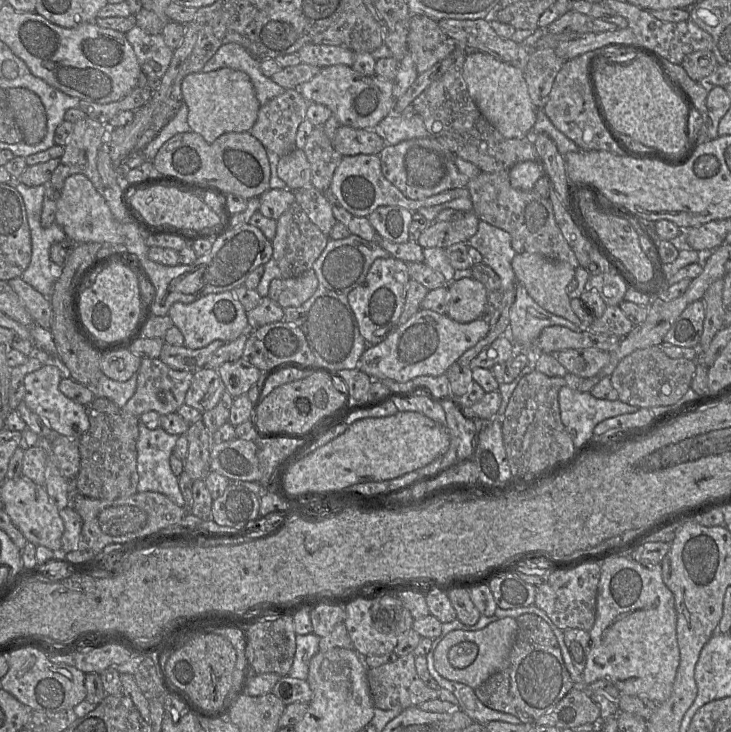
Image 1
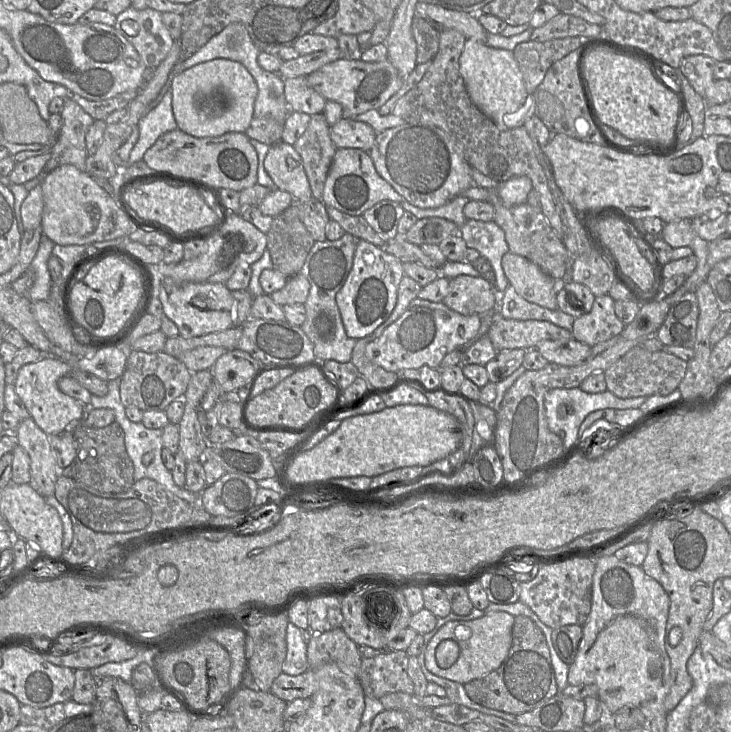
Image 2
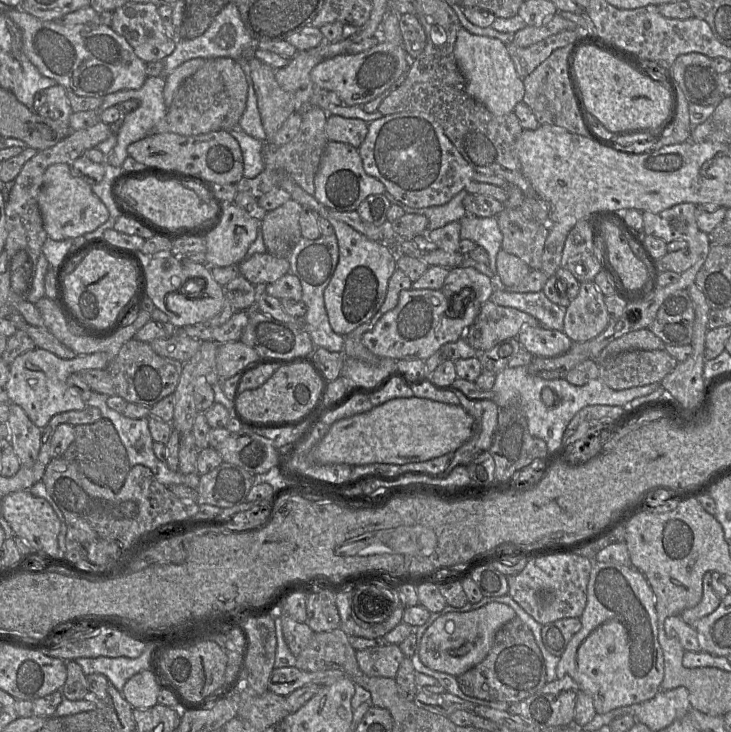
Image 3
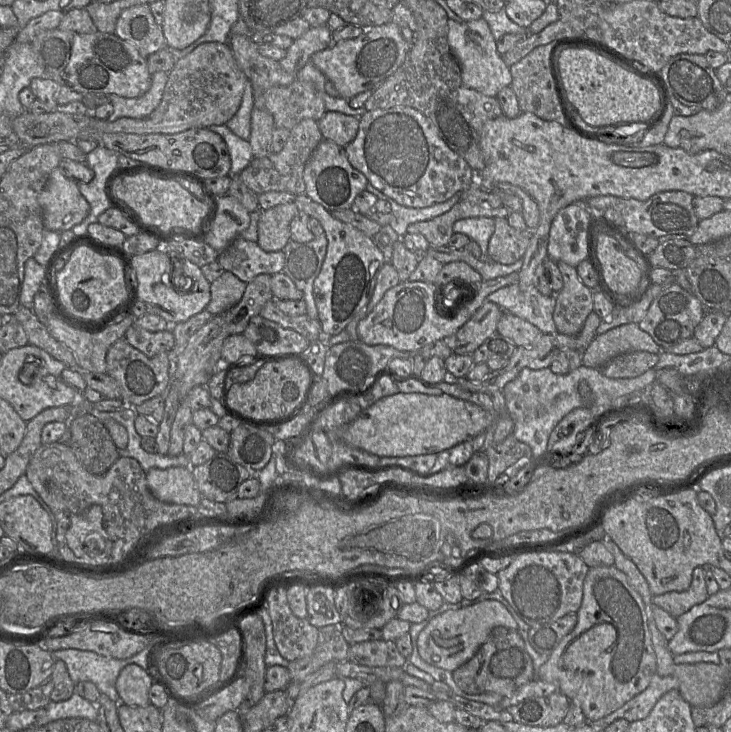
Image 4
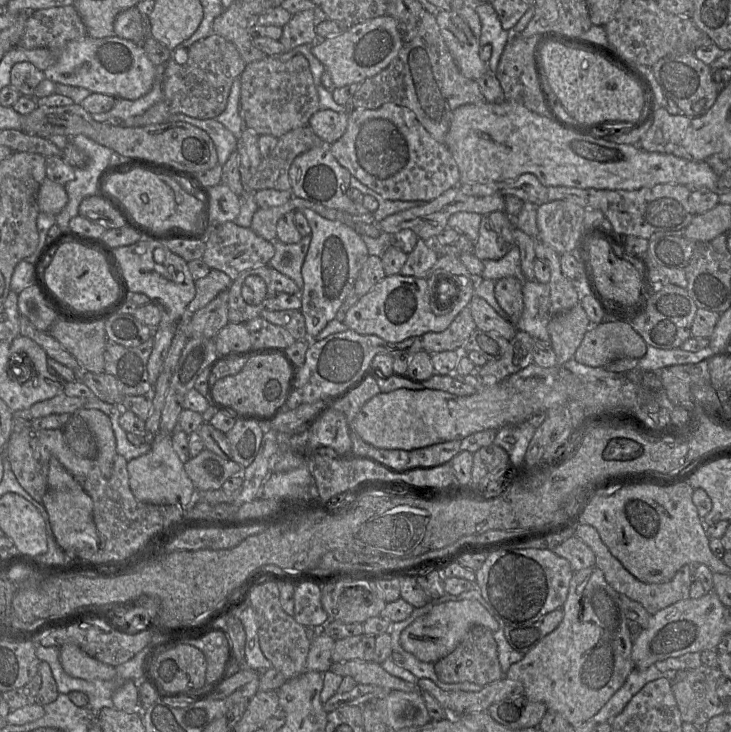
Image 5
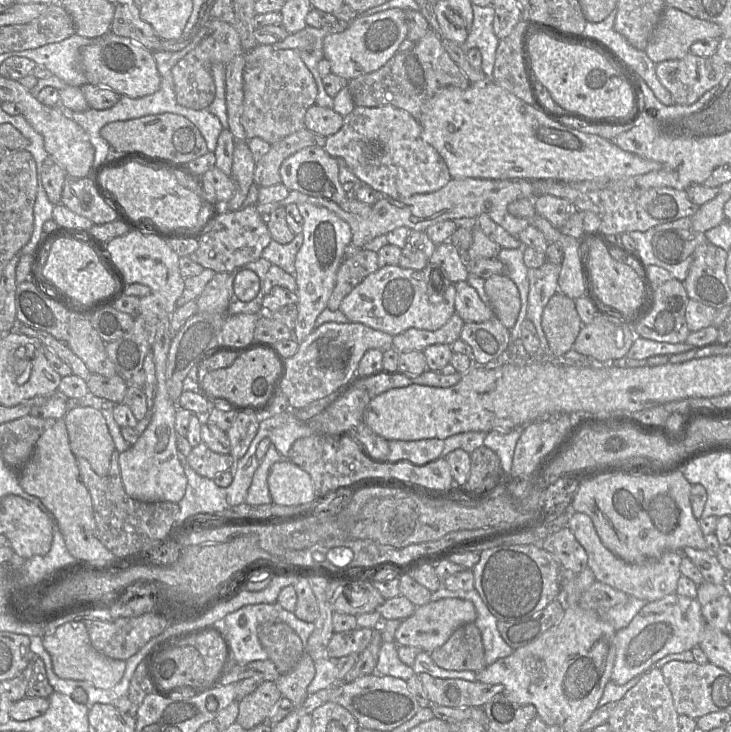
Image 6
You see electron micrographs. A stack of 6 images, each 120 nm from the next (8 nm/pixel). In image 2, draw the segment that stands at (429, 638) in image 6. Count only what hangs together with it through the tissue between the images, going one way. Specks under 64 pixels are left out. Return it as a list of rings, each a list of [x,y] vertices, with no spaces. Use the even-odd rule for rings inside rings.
[[[495,611],[474,620],[445,623],[426,646],[426,668],[436,676],[463,685],[486,676],[498,669],[509,653],[514,619],[507,612]]]

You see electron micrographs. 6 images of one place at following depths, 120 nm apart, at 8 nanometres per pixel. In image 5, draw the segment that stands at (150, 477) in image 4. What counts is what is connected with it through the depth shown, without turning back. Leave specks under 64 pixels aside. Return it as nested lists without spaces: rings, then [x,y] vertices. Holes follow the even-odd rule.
[[[159,430],[150,440],[150,450],[127,463],[131,492],[136,499],[145,503],[189,506],[195,487],[185,471],[184,464],[173,448],[172,434]]]

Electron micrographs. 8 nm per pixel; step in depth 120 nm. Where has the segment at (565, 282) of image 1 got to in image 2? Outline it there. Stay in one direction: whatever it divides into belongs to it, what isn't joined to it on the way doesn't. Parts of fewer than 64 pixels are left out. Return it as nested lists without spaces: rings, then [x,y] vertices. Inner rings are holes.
[[[511,252],[503,255],[501,262],[509,284],[521,297],[550,310],[558,309],[556,293],[564,285],[562,279],[553,279],[535,263]]]

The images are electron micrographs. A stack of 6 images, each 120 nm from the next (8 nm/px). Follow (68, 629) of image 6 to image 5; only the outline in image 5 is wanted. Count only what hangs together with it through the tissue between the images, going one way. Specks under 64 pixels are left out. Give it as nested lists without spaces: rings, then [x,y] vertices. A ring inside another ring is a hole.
[[[75,644],[61,645],[59,652],[62,668],[72,677],[84,680],[111,680],[116,674],[114,666],[89,656]]]

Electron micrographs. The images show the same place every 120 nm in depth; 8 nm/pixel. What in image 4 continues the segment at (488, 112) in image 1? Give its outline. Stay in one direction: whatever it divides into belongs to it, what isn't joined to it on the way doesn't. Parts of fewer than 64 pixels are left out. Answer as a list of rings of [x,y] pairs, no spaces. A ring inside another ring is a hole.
[[[483,18],[464,23],[449,19],[447,41],[452,55],[459,64],[462,82],[466,87],[486,96],[496,97],[501,89],[510,86],[510,67],[497,51],[497,40]]]

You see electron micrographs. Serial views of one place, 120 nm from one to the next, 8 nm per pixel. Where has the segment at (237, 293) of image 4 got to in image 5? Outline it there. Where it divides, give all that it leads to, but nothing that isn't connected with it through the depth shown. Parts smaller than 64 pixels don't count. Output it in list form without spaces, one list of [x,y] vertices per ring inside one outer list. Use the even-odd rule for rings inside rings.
[[[211,269],[207,276],[195,281],[195,296],[187,306],[187,315],[193,315],[196,311],[206,306],[219,293],[227,291],[232,279],[224,272]]]

